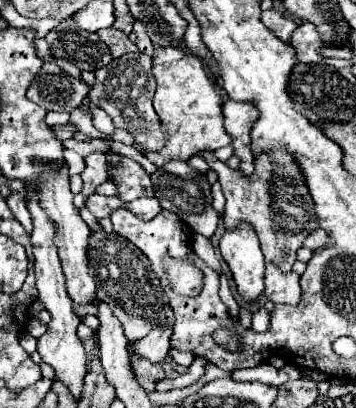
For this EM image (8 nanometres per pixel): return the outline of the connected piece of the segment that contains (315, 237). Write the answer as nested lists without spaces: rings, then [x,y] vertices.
[[[324,229],[312,231],[312,233],[308,235],[308,239],[304,241],[304,247],[312,249],[312,251],[316,251],[316,249],[320,249],[320,247],[324,247],[324,245],[328,245],[328,233],[326,233]]]

